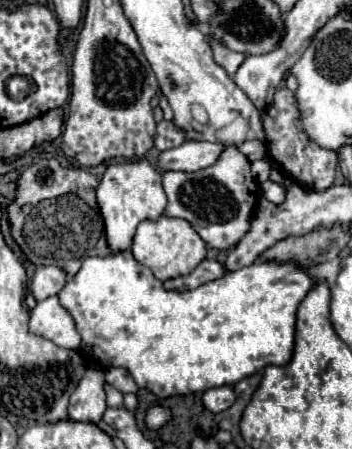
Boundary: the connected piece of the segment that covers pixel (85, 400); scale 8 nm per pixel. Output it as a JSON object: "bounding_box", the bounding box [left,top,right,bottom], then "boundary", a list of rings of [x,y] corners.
{"bounding_box":[69,369,107,423],"boundary":[[[89,369],[69,399],[69,419],[99,423],[107,405],[103,391],[103,371]]]}

